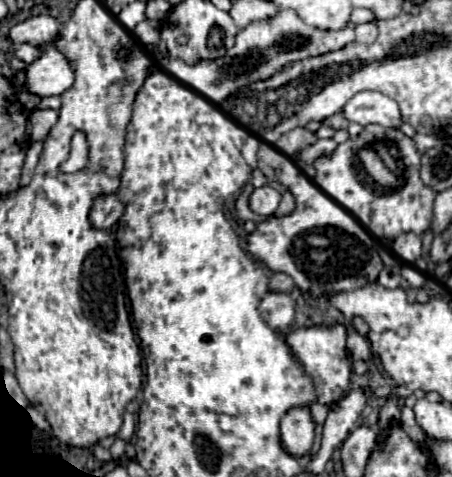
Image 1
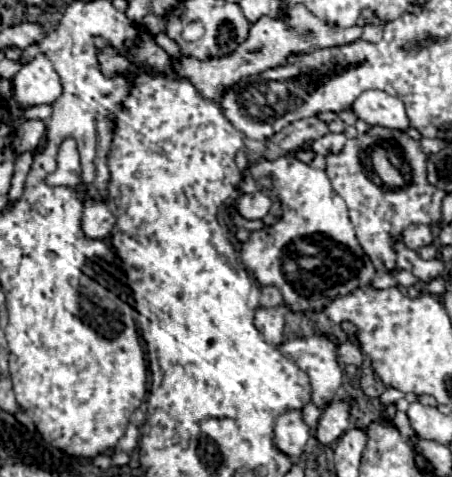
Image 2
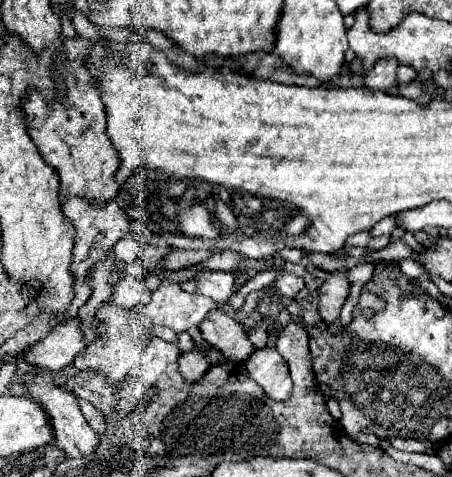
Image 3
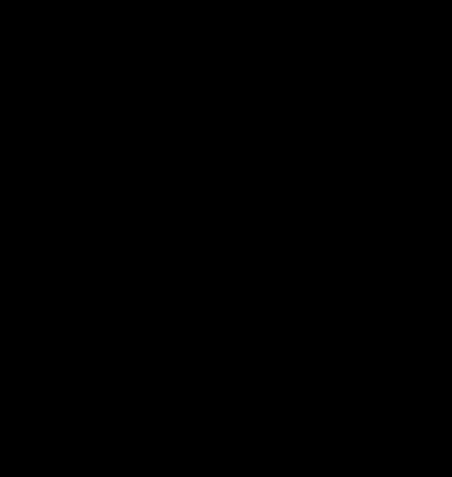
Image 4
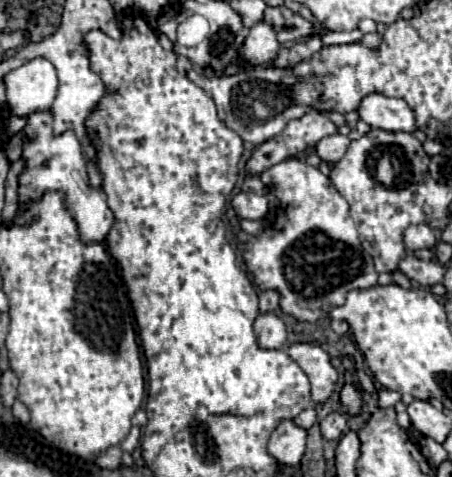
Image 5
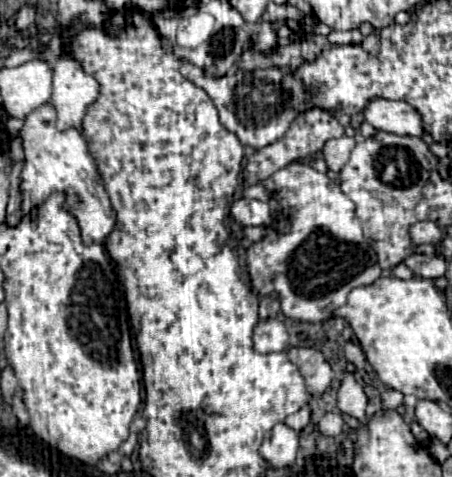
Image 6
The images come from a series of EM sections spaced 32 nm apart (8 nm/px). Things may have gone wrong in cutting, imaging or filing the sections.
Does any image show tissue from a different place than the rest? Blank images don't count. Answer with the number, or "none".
3

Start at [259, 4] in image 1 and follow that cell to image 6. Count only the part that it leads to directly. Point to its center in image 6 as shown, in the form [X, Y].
[251, 5]

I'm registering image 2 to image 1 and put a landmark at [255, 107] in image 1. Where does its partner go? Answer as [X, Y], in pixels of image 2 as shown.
[266, 96]

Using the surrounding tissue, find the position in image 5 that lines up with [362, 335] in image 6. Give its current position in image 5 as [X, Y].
[360, 339]

